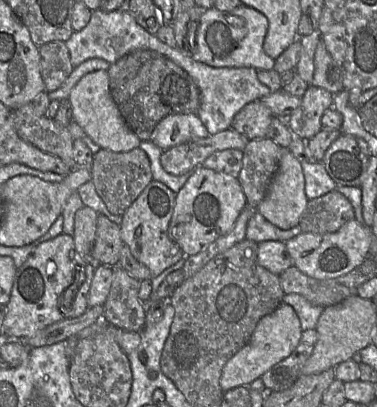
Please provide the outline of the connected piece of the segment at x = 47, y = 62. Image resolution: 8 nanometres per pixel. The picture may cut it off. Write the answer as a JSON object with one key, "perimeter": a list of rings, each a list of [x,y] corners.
{"perimeter":[[[51,41],[39,47],[39,54],[45,91],[55,91],[63,85],[74,69],[69,50],[65,42]]]}

